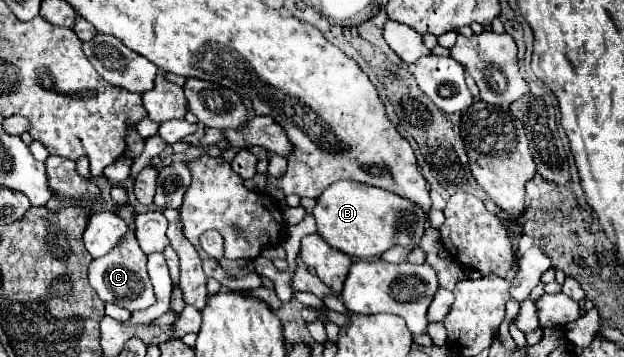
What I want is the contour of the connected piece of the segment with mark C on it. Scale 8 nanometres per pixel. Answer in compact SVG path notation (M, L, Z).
M125 205L119 211L119 217L123 217L129 223L129 233L127 237L105 257L93 259L89 265L89 283L95 289L95 293L99 295L101 301L105 303L117 303L129 311L139 311L139 309L147 309L151 305L155 305L155 293L151 289L151 281L147 275L147 255L139 249L137 241L135 241L135 233L133 233L133 219L131 219L133 207Z

